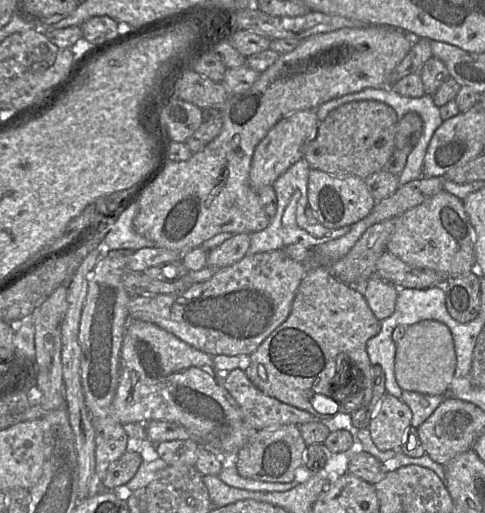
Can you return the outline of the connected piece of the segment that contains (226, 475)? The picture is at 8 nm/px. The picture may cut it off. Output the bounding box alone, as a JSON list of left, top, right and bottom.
[217,457,307,492]

